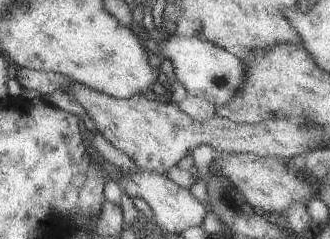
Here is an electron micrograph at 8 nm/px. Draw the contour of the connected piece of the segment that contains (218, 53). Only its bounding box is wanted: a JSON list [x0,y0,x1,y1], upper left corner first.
[157,35,244,104]

